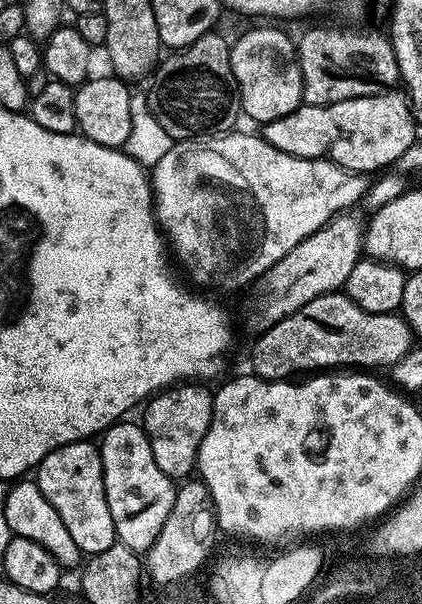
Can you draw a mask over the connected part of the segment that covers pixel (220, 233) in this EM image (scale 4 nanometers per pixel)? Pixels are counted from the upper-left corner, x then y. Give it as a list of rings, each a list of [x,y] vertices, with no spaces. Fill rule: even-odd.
[[[228,133],[224,137],[224,141],[212,141],[207,145],[204,141],[180,141],[177,140],[170,147],[170,151],[166,151],[166,155],[162,155],[162,159],[158,159],[158,163],[151,170],[150,180],[152,183],[152,192],[154,194],[154,208],[156,211],[156,220],[166,236],[169,246],[180,256],[180,261],[197,277],[200,281],[213,281],[216,285],[225,285],[226,288],[232,289],[235,285],[244,285],[247,281],[255,282],[263,277],[264,273],[270,267],[274,267],[274,263],[278,263],[278,259],[282,259],[290,251],[294,251],[294,247],[298,247],[298,243],[302,243],[302,239],[306,239],[310,235],[314,235],[320,229],[325,228],[335,218],[337,213],[343,213],[349,210],[355,201],[359,202],[370,183],[369,180],[359,173],[346,171],[340,165],[327,159],[312,160],[310,158],[296,158],[294,155],[284,154],[280,150],[276,150],[270,143],[264,141],[262,136],[252,133]]]

